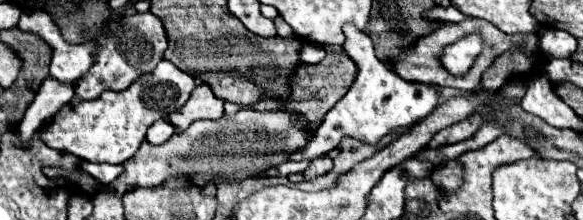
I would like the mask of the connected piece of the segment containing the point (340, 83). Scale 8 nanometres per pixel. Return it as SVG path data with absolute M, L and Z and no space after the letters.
M329 53L321 63L317 65L301 65L301 71L291 81L291 99L287 101L287 109L301 111L305 119L311 123L311 127L317 127L329 107L333 107L345 91L349 91L353 79L355 79L355 63L345 53Z

